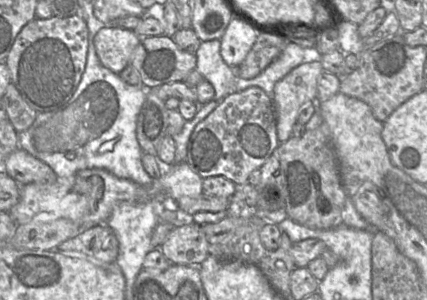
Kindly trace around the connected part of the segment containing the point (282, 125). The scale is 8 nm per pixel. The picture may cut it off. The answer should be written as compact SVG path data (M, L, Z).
M310 56L275 84L272 100L280 143L292 136L301 108L316 102L318 78L323 71L319 58Z

